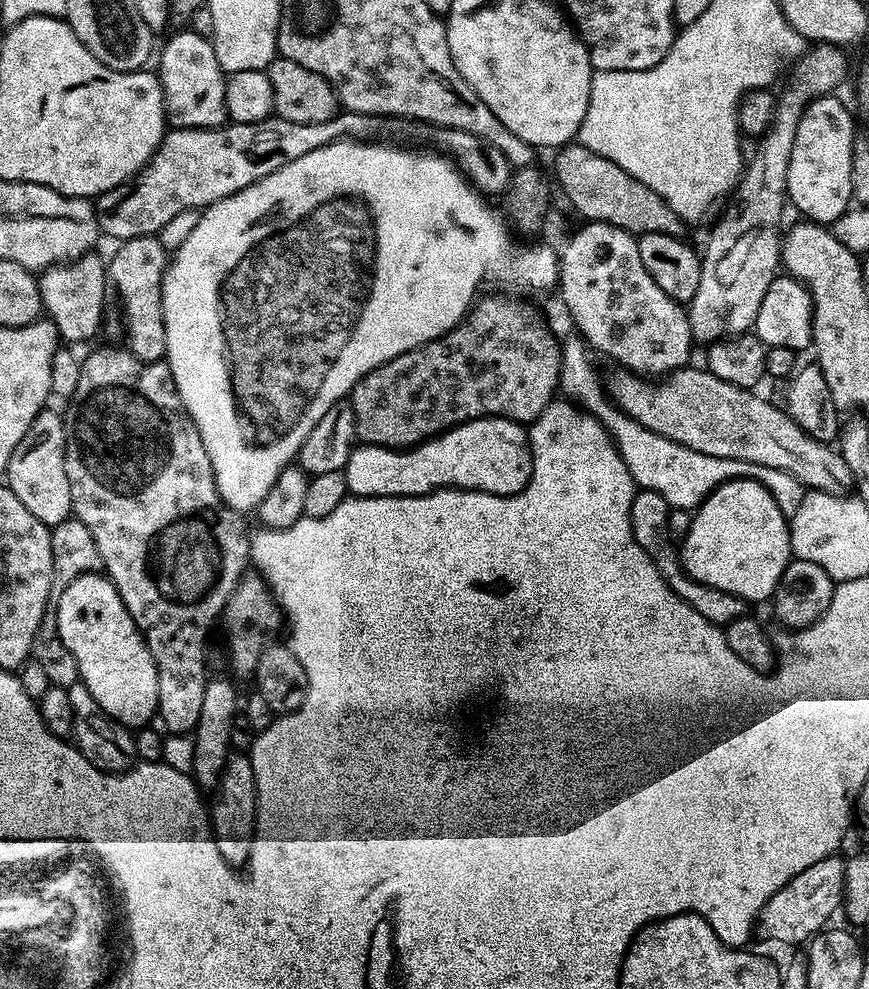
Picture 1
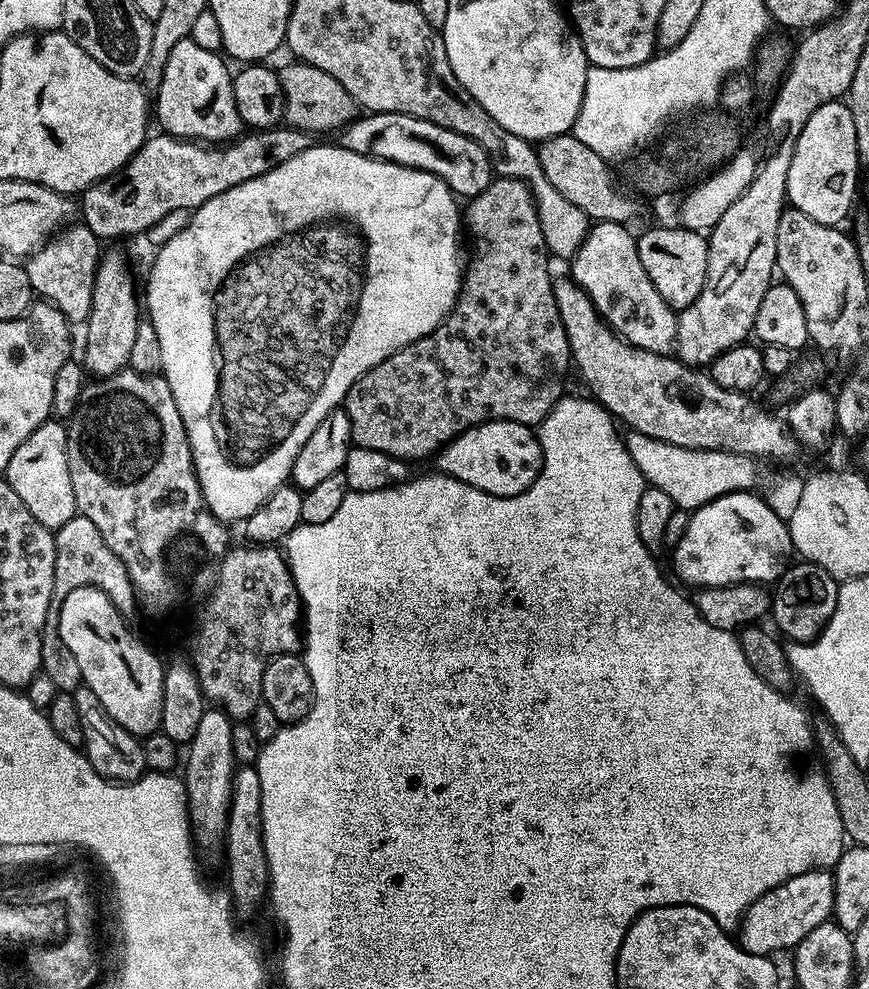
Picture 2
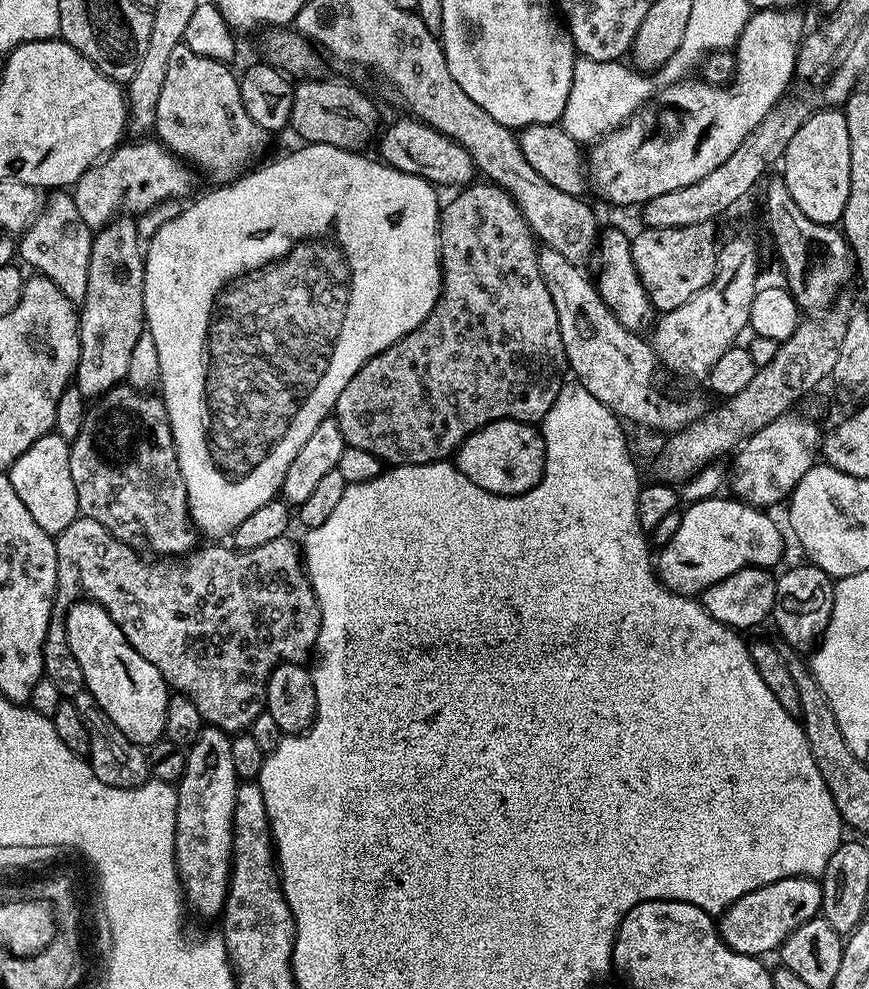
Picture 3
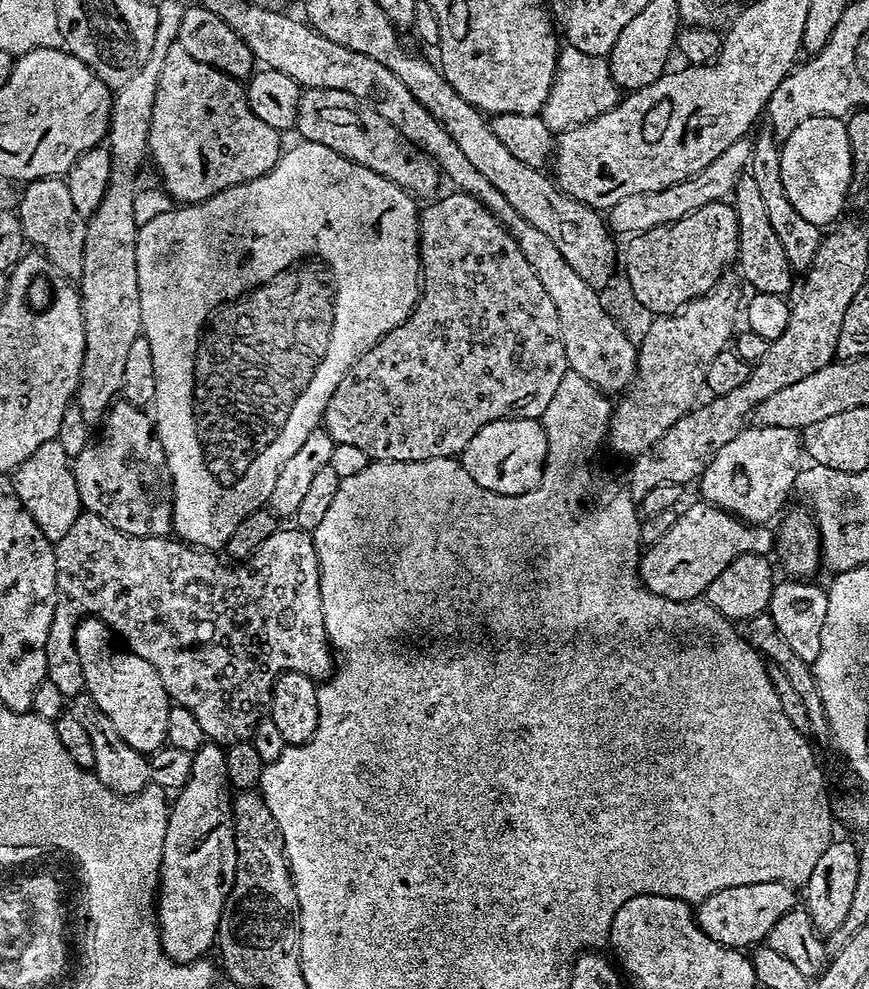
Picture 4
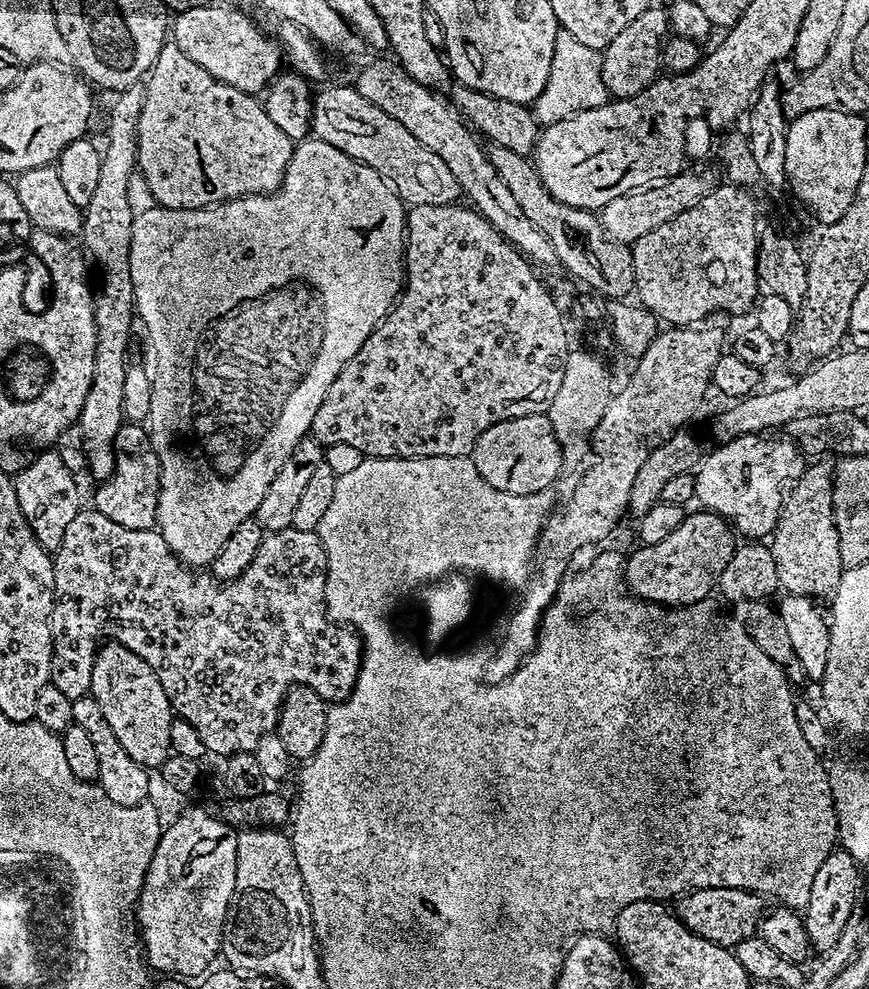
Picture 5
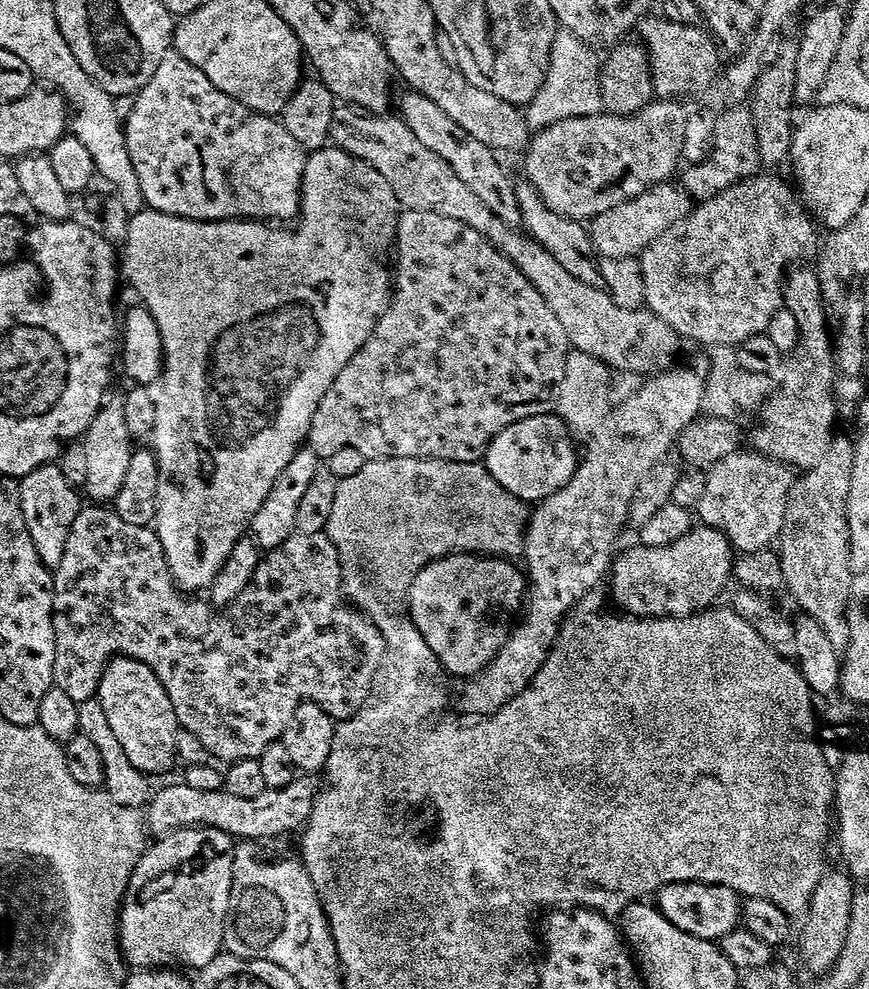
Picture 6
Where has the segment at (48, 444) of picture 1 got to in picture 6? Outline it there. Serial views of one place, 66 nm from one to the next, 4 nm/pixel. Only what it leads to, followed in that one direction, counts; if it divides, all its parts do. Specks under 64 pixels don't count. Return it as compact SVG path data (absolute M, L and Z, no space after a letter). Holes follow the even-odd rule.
M56 462L43 464L30 470L30 474L19 477L18 483L22 502L22 518L26 518L26 530L30 530L30 542L34 542L34 550L38 550L38 558L45 566L49 570L55 570L62 559L62 550L66 546L70 526L81 510L81 493L73 484L66 482L59 463Z

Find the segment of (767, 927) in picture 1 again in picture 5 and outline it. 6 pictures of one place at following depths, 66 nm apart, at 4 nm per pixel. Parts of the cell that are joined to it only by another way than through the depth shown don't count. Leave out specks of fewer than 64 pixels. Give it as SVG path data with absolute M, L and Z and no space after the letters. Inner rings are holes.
M701 886L693 887L692 891L684 894L675 901L674 911L678 919L684 923L690 931L714 942L718 946L729 950L735 949L738 942L753 939L757 935L760 926L760 917L765 915L765 897L759 892L747 892L741 888L704 888Z

